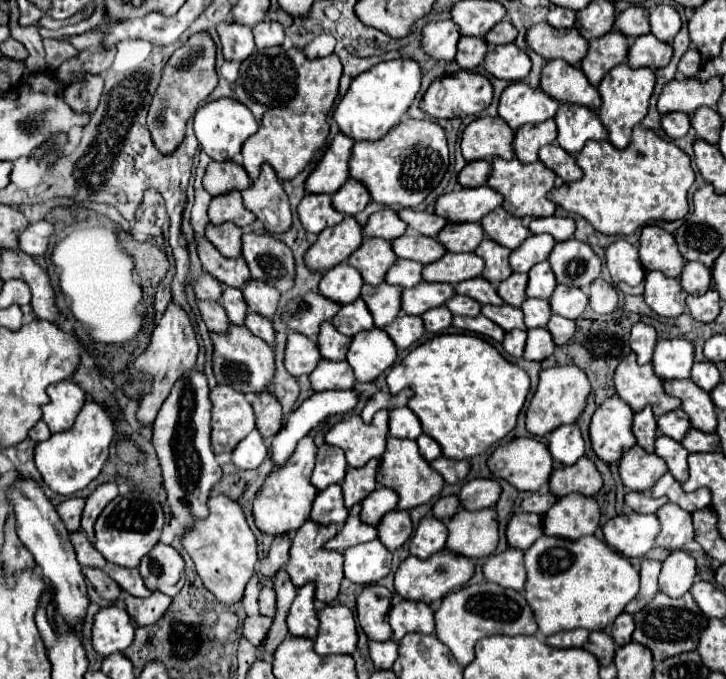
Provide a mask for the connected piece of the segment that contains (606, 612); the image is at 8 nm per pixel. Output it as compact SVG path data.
M543 535L525 551L525 567L525 599L531 605L539 631L545 637L573 627L603 631L613 625L615 617L623 613L625 605L639 591L639 571L627 557L593 535L577 541Z

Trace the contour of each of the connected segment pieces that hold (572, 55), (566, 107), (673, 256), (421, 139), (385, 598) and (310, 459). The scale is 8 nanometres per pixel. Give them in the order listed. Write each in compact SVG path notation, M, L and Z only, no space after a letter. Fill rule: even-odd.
M545 21L527 31L527 43L543 59L565 59L573 65L579 65L587 53L587 39L575 27L555 29Z
M561 103L557 109L557 115L555 115L555 123L559 129L557 143L571 155L577 155L589 139L603 141L609 135L601 123L597 111L593 111L589 107Z
M645 225L641 229L639 259L643 269L661 271L667 277L679 277L685 267L675 237L657 225Z
M405 119L379 141L357 141L349 161L349 175L365 183L375 203L417 207L439 185L447 167L449 151L443 127L435 121Z
M367 585L357 597L357 619L361 629L371 641L393 639L393 631L387 621L387 613L393 601L393 593L381 585Z
M307 435L297 445L297 451L293 453L293 459L289 459L289 465L281 467L281 471L273 471L261 485L261 489L253 501L253 517L255 517L257 527L263 533L271 533L271 535L293 533L305 523L305 519L311 513L313 499L317 495L317 487L313 487L313 483L311 483L315 455L317 455L317 447L313 443L313 437Z

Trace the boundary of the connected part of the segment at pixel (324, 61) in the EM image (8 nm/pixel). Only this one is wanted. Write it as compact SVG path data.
M281 47L257 49L241 63L239 79L233 85L235 99L239 99L259 123L259 131L251 135L241 149L243 165L251 181L257 179L263 163L269 163L281 181L297 177L309 165L313 153L327 141L327 113L335 103L339 77L341 63L337 55L309 61L295 47L289 51Z

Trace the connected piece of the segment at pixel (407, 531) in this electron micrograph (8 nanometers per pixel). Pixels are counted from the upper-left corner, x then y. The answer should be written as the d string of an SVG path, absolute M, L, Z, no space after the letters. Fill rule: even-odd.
M391 511L385 515L385 521L379 523L379 541L389 549L399 549L413 533L413 525L407 511Z

